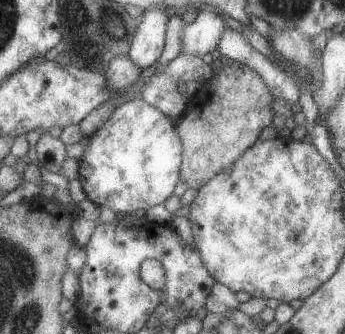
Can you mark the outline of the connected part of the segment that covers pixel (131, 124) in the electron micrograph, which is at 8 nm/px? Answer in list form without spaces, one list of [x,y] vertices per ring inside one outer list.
[[[142,98],[126,101],[102,127],[89,137],[88,149],[79,160],[79,180],[87,197],[97,206],[110,207],[116,214],[134,214],[165,203],[181,179],[182,142],[172,120]]]

